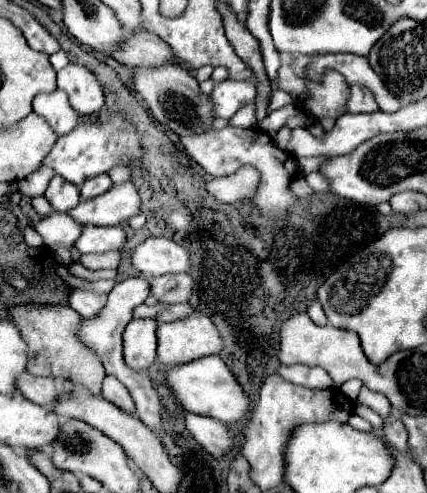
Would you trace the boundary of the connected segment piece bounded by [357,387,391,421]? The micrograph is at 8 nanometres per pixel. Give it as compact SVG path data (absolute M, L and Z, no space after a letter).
M361 387L357 401L363 403L363 405L367 405L367 407L371 407L375 413L379 413L383 421L389 419L389 415L391 415L391 405L389 405L387 397L381 395L381 393L375 393L375 391L367 389L367 387Z

